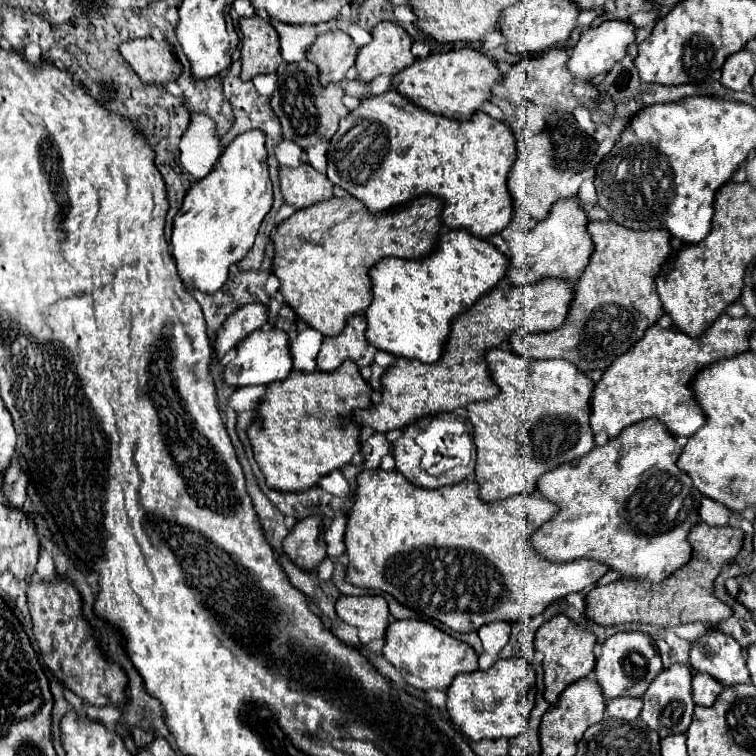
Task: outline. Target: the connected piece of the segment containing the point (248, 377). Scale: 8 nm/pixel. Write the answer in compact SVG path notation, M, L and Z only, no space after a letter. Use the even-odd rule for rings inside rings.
M260 328L242 340L236 348L236 358L228 362L224 370L224 380L228 386L252 386L252 384L272 384L288 378L292 372L292 356L288 334L280 328Z

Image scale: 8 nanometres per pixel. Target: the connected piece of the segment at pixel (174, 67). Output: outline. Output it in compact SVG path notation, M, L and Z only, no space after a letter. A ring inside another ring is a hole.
M138 38L120 46L122 58L132 66L144 84L174 82L182 74L182 64L174 56L170 44L152 38Z

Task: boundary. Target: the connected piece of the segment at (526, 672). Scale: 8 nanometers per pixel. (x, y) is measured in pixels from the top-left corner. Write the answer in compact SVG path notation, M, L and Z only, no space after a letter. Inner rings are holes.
M512 656L506 660L498 660L492 668L486 672L470 672L470 674L458 674L450 688L448 688L448 712L452 722L474 742L480 740L498 740L498 738L514 738L528 726L530 710L534 708L536 700L536 672L534 668L520 656Z

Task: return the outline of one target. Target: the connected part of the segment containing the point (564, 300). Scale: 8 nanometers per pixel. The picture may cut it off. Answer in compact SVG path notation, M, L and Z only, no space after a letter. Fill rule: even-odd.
M546 278L544 282L536 282L536 286L494 288L454 320L448 346L442 354L444 358L440 358L436 364L396 358L382 378L382 402L358 412L358 422L376 432L390 432L424 416L452 412L472 402L484 402L498 396L500 388L488 376L486 350L498 348L514 330L520 328L528 328L528 332L536 334L560 328L566 322L572 298L574 284L566 278Z

